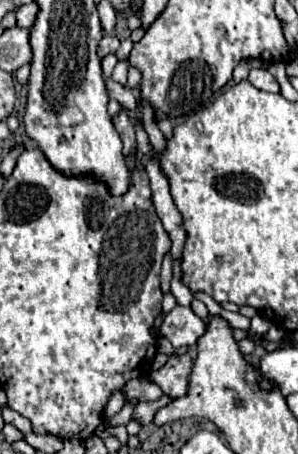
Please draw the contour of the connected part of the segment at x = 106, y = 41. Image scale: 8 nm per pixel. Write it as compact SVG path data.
M104 35L100 45L98 45L98 57L106 57L108 53L116 53L120 47L120 41L114 37L114 35Z

